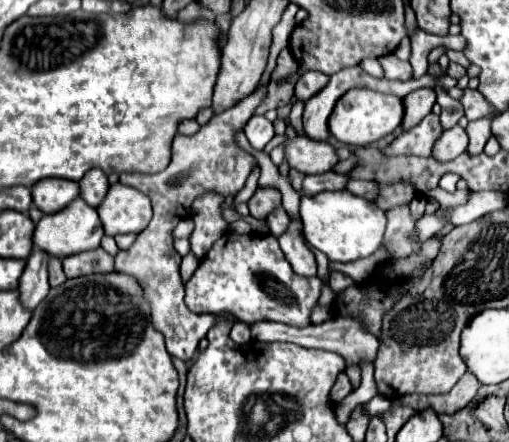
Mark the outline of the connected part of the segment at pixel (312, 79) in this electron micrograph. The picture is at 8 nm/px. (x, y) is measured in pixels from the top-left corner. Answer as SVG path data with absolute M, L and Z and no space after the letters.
M307 70L295 82L295 96L301 98L301 100L309 100L315 94L315 90L319 90L319 88L325 86L327 80L329 80L329 76L321 74L321 72Z

